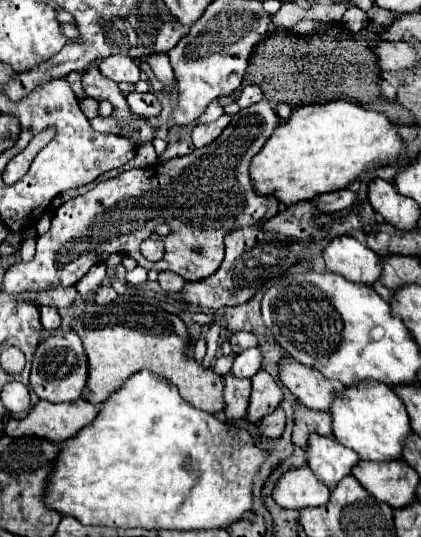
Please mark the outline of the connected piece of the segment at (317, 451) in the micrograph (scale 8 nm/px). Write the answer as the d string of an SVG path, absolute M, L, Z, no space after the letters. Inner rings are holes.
M311 433L305 459L315 477L333 489L345 475L351 473L351 467L359 461L359 455L343 447L333 437L319 437L317 433Z

